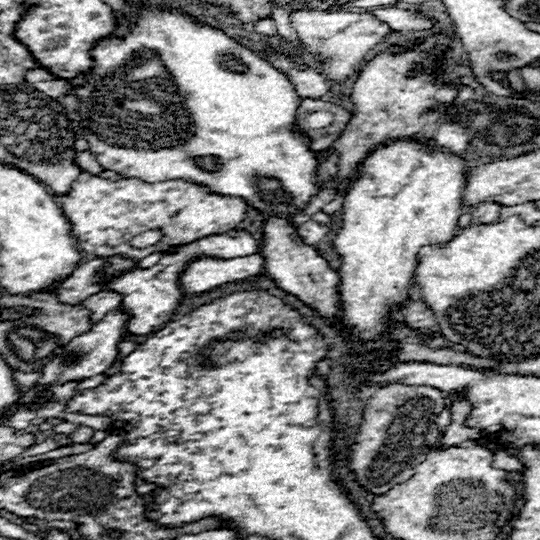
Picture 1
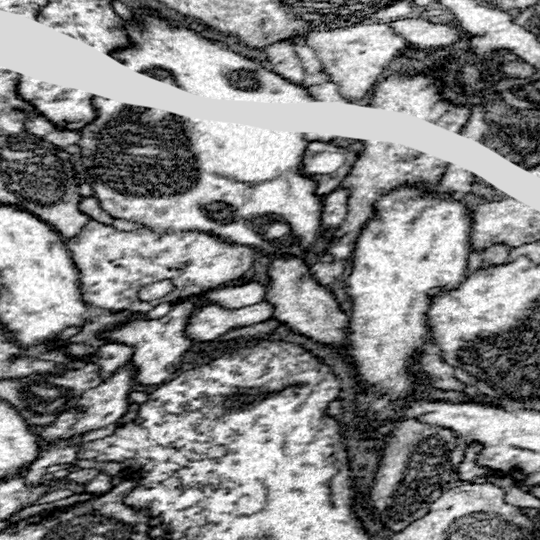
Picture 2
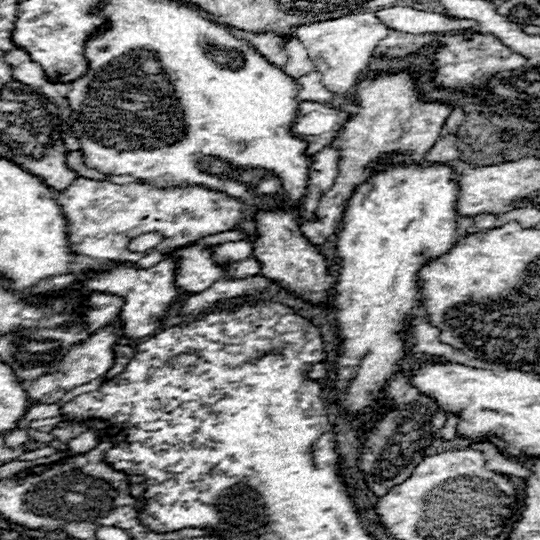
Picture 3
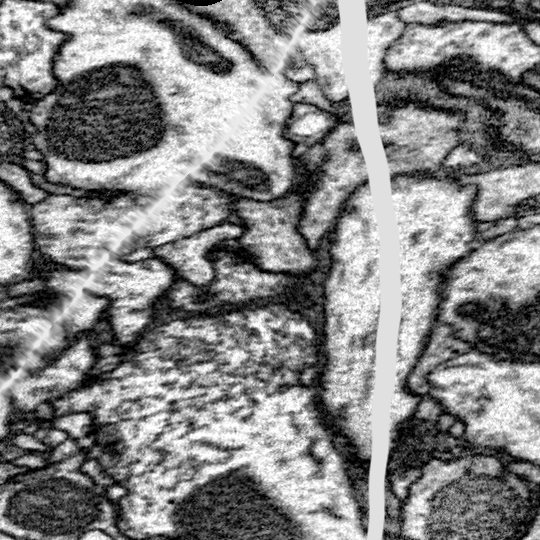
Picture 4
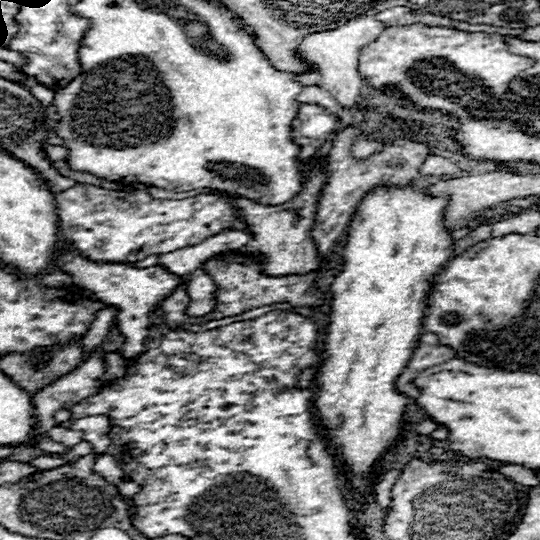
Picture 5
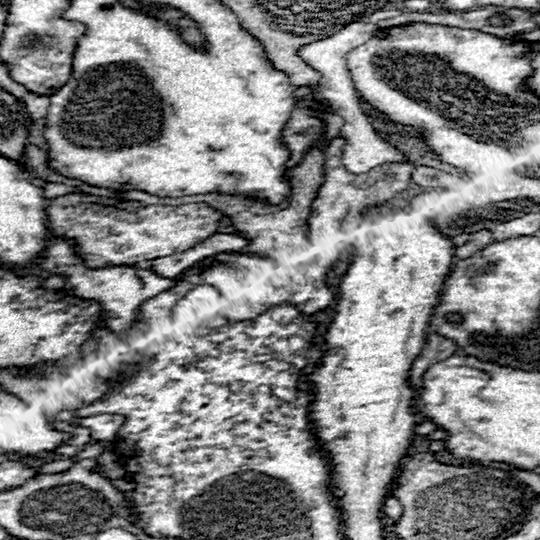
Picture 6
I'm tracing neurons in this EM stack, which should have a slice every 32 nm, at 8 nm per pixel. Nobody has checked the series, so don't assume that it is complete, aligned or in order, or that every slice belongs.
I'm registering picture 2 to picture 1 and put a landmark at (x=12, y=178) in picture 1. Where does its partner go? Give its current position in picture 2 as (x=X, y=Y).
(x=22, y=224)

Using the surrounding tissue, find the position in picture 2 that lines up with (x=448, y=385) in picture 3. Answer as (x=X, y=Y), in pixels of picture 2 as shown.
(x=462, y=423)

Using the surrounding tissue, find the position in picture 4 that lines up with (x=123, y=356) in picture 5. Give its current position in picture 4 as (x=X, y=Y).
(x=113, y=349)

